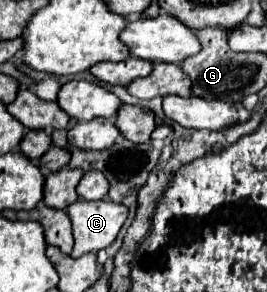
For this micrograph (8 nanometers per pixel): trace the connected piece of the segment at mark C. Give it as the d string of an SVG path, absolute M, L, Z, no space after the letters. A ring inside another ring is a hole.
M108 198L98 202L78 200L68 206L68 216L72 220L76 240L70 256L80 258L88 252L98 252L114 242L128 218L128 208L118 202L110 202Z

